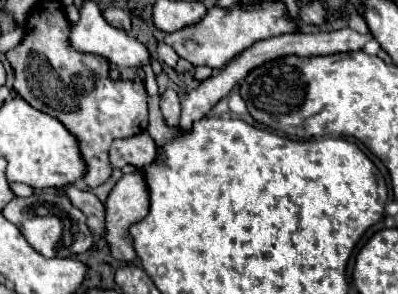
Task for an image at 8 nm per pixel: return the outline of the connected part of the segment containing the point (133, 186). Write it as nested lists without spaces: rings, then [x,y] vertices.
[[[125,174],[109,192],[107,200],[105,200],[105,240],[107,246],[113,254],[113,258],[117,260],[135,260],[135,250],[131,244],[131,236],[129,236],[129,226],[139,222],[149,210],[149,196],[147,196],[147,186],[141,174]]]

